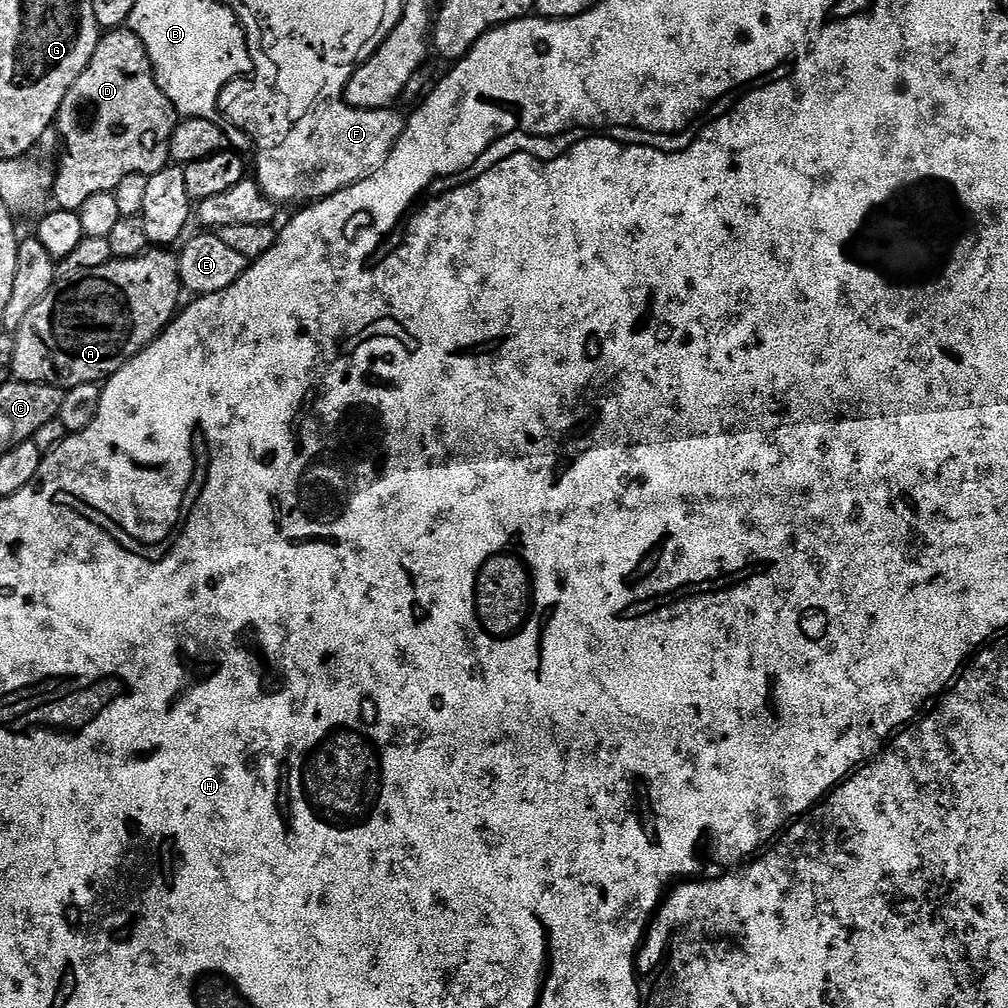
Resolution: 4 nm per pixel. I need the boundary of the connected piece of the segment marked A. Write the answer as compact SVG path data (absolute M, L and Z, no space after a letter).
M149 250L140 256L117 260L86 274L57 283L55 288L26 314L22 326L14 334L12 376L22 382L49 384L65 390L83 384L100 384L107 381L122 366L154 343L160 333L176 319L181 307L180 258L172 250Z

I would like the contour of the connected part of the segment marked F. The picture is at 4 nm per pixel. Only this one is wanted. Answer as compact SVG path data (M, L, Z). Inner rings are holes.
M338 100L330 110L330 130L316 128L316 144L312 144L312 148L324 148L324 152L300 152L300 148L308 148L308 128L302 128L300 136L296 136L296 144L292 144L288 152L264 152L264 156L254 156L254 179L280 206L304 206L325 200L377 172L386 158L390 158L398 138L402 138L405 123L405 113L395 112L392 106L353 108Z

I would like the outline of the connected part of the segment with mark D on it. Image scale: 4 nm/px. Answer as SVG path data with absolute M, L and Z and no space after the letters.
M131 30L105 31L94 50L94 58L90 58L86 70L82 70L82 74L78 74L78 82L74 82L74 86L70 86L66 98L62 98L62 106L58 110L54 121L55 131L60 131L60 136L64 139L64 157L60 160L60 173L55 173L54 176L55 207L65 212L79 212L86 202L86 198L94 198L94 194L102 194L103 192L115 192L118 182L122 182L122 178L130 178L130 174L142 174L149 177L156 172L161 172L163 168L169 167L170 142L172 141L172 135L177 123L178 113L176 108L170 102L170 98L166 98L166 94L158 86L156 75L152 69L152 63L148 57L148 51L143 42Z

